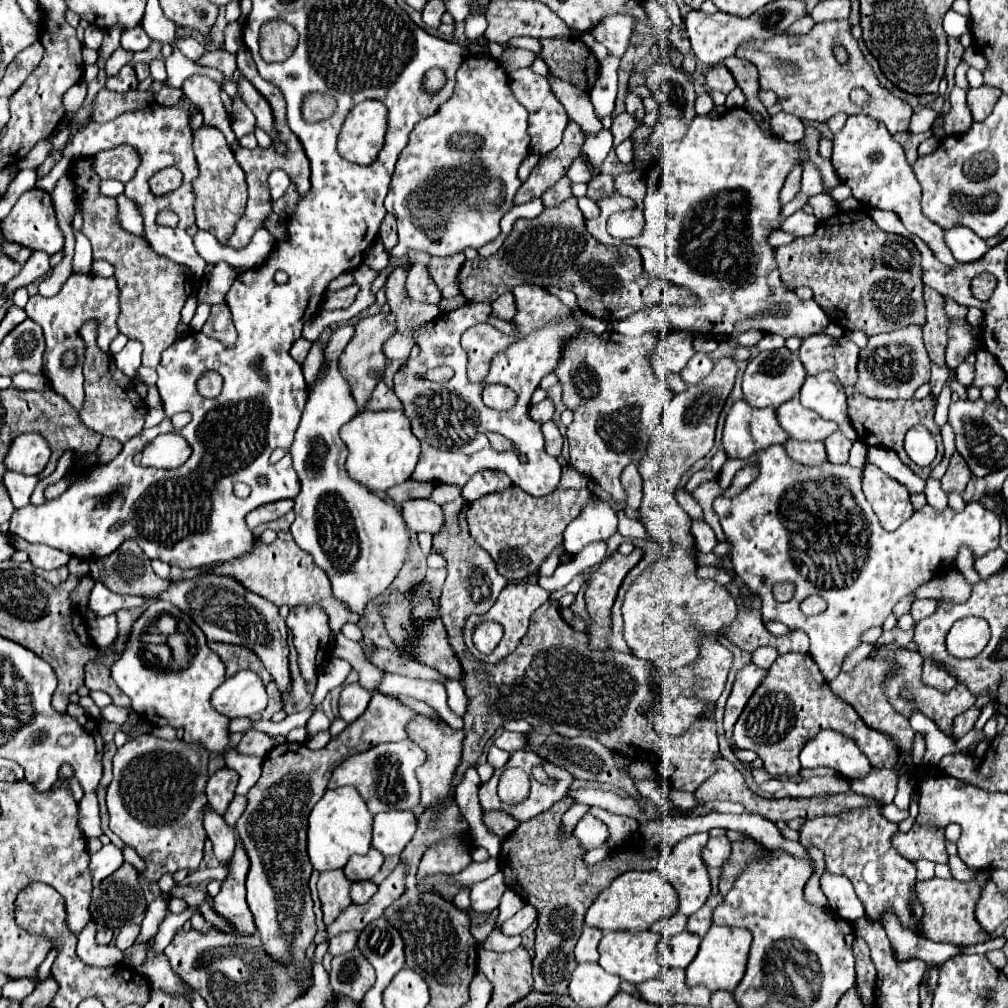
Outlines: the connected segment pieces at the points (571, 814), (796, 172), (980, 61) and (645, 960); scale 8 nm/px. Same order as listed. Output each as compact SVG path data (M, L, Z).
M574 804L566 814L564 814L564 822L562 822L562 828L566 828L566 830L574 830L574 826L578 824L578 820L586 814L590 810L590 806L588 804Z
M794 168L790 172L790 176L786 178L782 190L780 190L780 204L788 204L788 202L792 202L798 196L798 192L800 192L800 180L802 180L802 170Z
M972 46L965 49L962 60L969 66L974 66L981 71L988 66L988 62L986 62L986 58L984 58L982 52L978 52L978 50Z
M612 930L612 932L606 932L604 938L600 940L600 946L598 946L598 952L600 952L600 960L598 964L610 972L610 974L616 974L620 976L622 980L628 980L628 982L634 982L634 984L640 984L644 980L650 980L654 976L660 974L660 964L658 964L658 940L660 936L656 932L626 932L626 930Z

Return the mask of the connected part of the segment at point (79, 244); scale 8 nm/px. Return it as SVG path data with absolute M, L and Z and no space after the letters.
M76 232L76 252L74 252L72 268L74 272L90 272L90 264L92 264L90 242L84 238L82 232Z

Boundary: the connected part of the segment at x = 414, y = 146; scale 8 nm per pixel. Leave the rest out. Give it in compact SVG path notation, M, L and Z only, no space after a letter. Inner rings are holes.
M470 54L456 72L454 94L426 120L420 120L410 132L410 140L398 156L384 208L396 216L398 244L390 252L402 258L410 248L434 256L450 256L464 248L480 248L500 234L500 218L512 208L516 190L520 188L518 166L530 154L528 112L514 98L508 74L492 56ZM412 206L420 206L424 214L414 214Z

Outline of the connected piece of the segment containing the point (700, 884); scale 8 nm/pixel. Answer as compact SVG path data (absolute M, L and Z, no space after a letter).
M708 834L690 836L678 842L664 862L664 876L674 886L680 898L680 912L684 916L700 910L710 896L710 874L702 860L702 850Z

